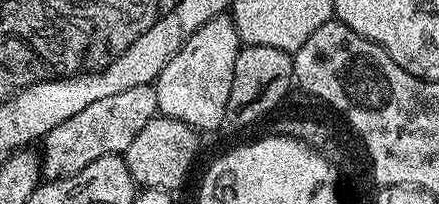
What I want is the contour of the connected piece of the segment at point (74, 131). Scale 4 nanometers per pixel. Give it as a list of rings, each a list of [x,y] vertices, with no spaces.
[[[153,85],[130,87],[128,91],[107,95],[107,99],[99,99],[83,107],[83,111],[59,123],[59,127],[43,138],[45,153],[40,154],[42,178],[45,181],[58,181],[75,175],[75,171],[83,171],[87,163],[95,163],[95,159],[103,159],[103,155],[125,154],[135,135],[139,135],[139,131],[143,131],[143,127],[147,127],[147,123],[151,123],[156,116],[157,90]]]

